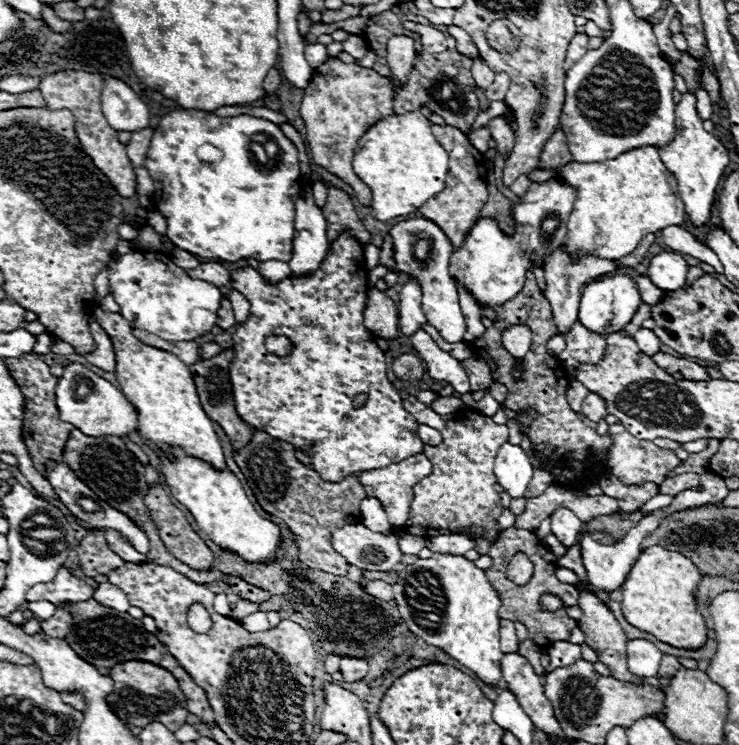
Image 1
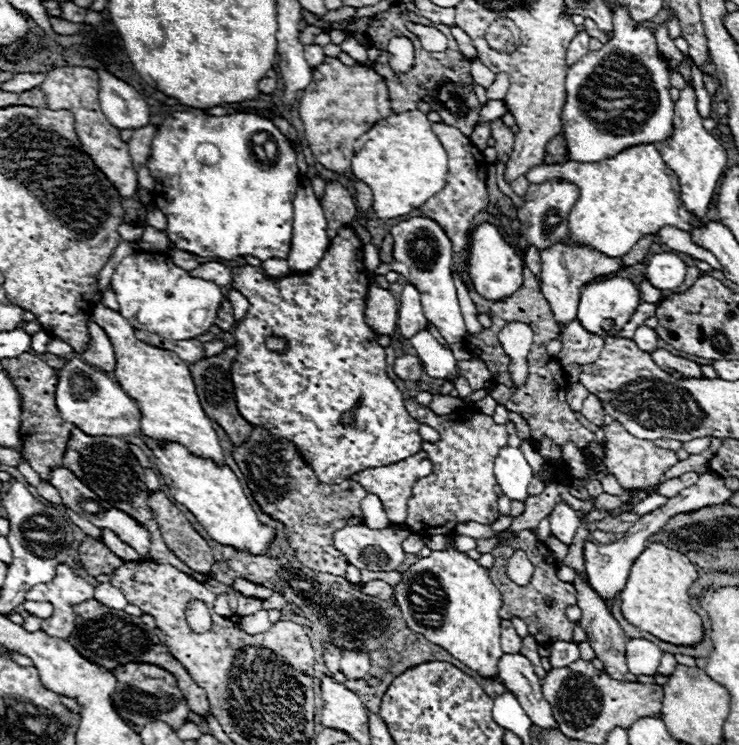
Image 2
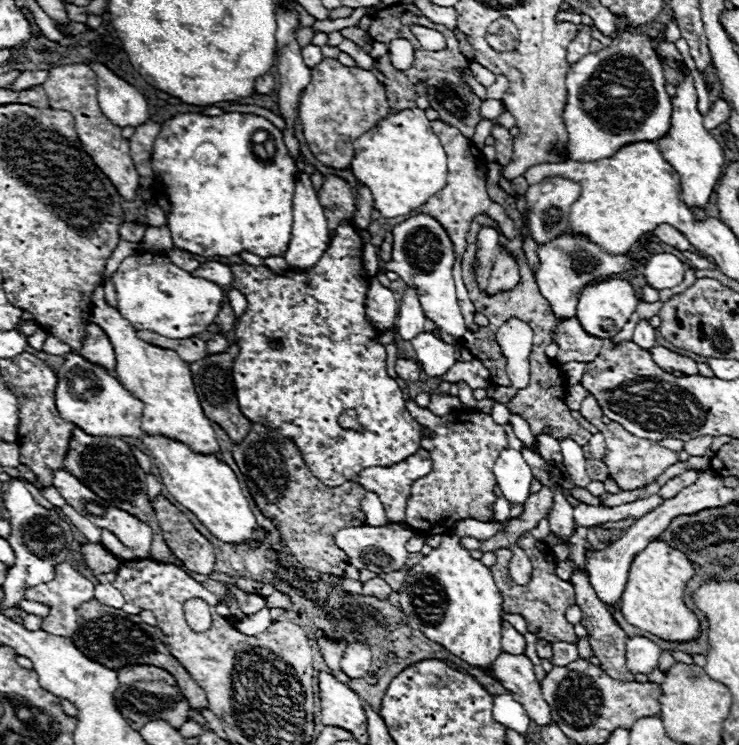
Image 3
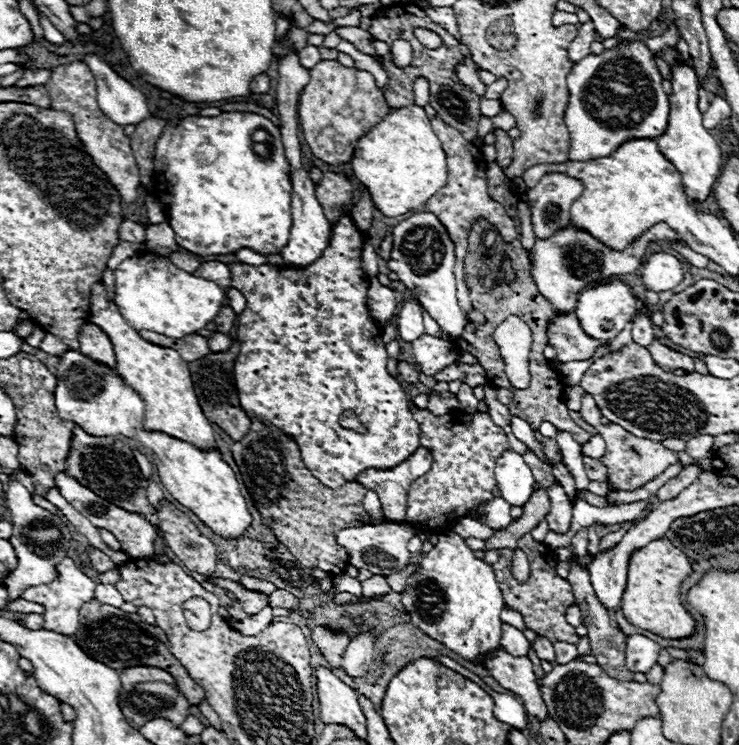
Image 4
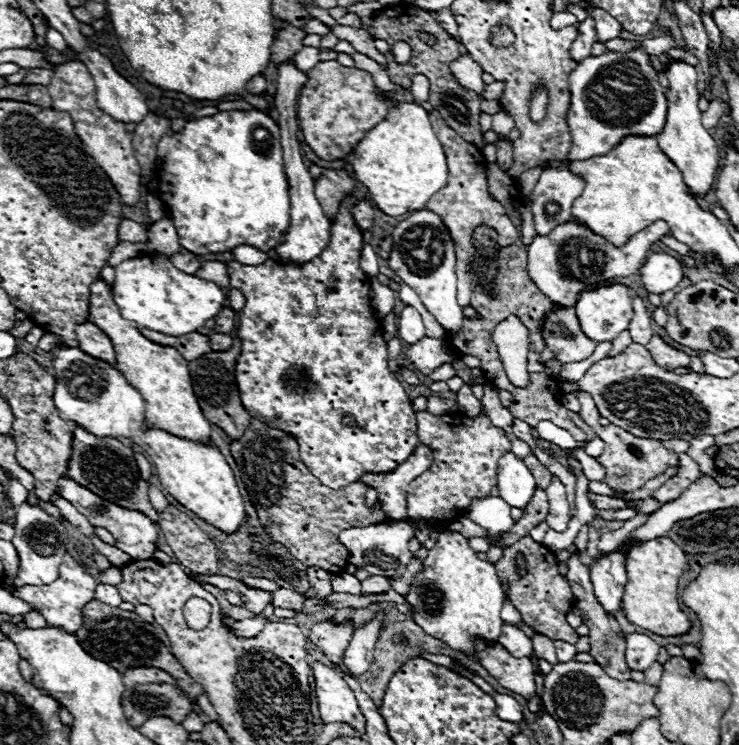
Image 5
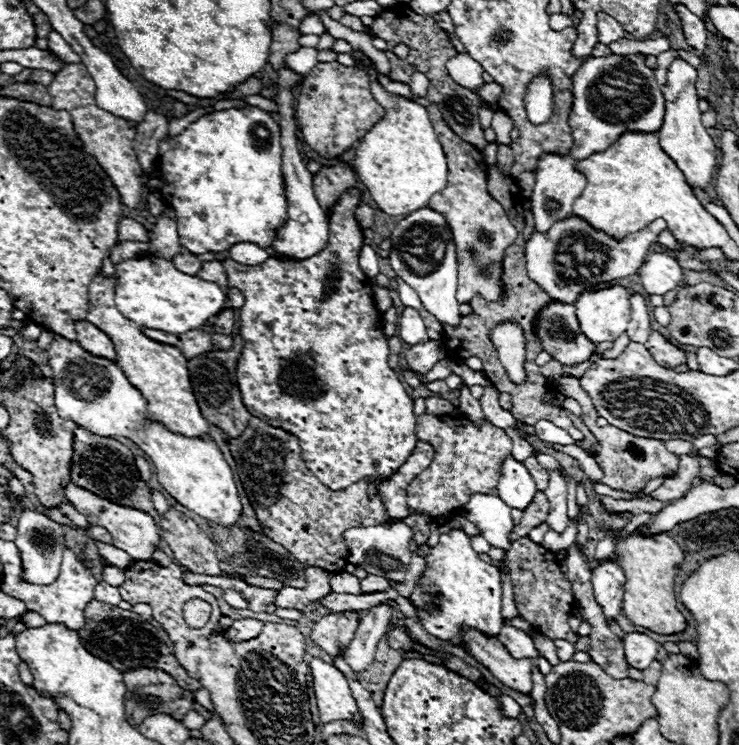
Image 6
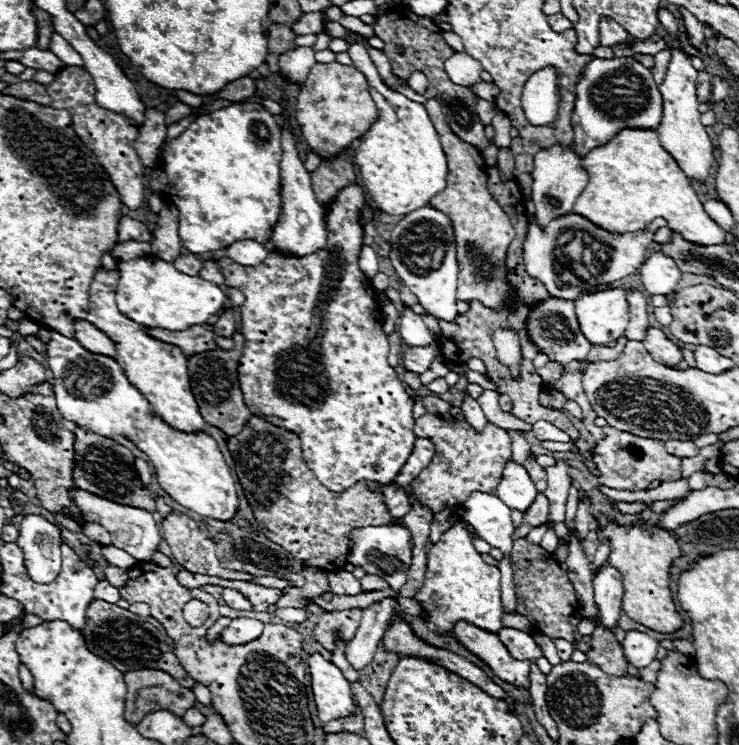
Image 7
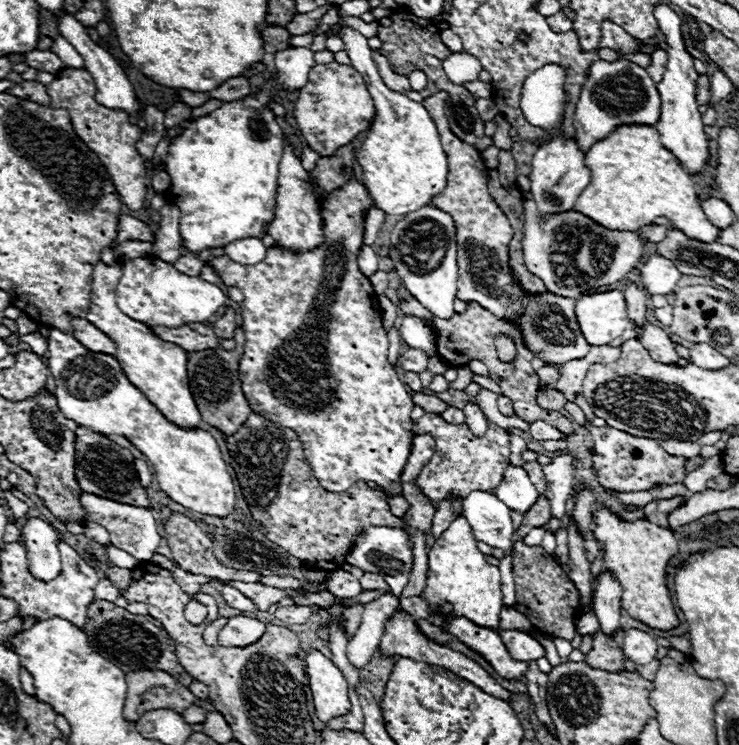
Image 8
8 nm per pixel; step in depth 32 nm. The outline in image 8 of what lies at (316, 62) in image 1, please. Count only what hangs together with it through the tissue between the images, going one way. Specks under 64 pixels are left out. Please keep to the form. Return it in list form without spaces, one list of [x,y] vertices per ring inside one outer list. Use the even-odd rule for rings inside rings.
[[[288,48],[276,54],[276,86],[280,90],[302,88],[308,80],[308,72],[314,66],[314,52],[310,48]]]

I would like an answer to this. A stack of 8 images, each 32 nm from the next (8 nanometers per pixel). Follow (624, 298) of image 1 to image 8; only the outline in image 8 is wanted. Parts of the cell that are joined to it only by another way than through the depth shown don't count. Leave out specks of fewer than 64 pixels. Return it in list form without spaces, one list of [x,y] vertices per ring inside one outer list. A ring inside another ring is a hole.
[[[622,290],[586,294],[576,300],[576,318],[588,344],[604,346],[622,336],[630,318]]]

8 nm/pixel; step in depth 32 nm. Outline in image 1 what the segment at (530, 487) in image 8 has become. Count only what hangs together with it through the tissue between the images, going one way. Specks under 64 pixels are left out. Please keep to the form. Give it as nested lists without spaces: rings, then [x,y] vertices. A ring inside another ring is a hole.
[[[504,442],[494,460],[494,472],[498,484],[508,490],[512,498],[524,498],[526,486],[532,480],[532,464],[526,452],[510,442]]]

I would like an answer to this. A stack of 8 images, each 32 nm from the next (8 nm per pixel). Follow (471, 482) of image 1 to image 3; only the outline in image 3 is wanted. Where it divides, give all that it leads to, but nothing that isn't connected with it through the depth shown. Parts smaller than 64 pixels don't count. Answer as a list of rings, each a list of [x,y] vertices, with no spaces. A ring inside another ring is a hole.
[[[406,400],[406,406],[418,424],[436,434],[432,440],[422,438],[422,448],[428,450],[432,460],[432,474],[412,484],[406,524],[412,526],[416,534],[432,536],[452,532],[456,522],[468,518],[490,522],[494,516],[492,506],[496,502],[496,478],[492,468],[500,450],[508,448],[504,426],[498,426],[490,414],[482,412],[458,410],[446,416],[436,416],[428,408],[420,408],[414,400]]]

